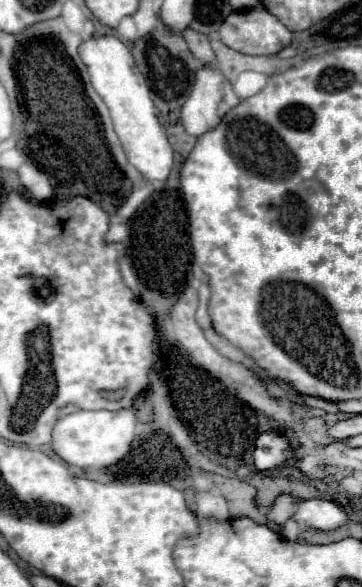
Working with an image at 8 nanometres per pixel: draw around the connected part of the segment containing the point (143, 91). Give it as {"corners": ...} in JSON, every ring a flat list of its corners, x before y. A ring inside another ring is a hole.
{"corners":[[94,34,80,44,78,56,88,68,94,90,100,94,100,98,110,110,114,130,126,150,128,162,136,170,140,170,148,180,164,182,172,170,174,152,168,144,164,128,158,122,158,112,152,104,148,82,144,80,144,76,140,76,140,70,136,68,130,48,116,36]]}

